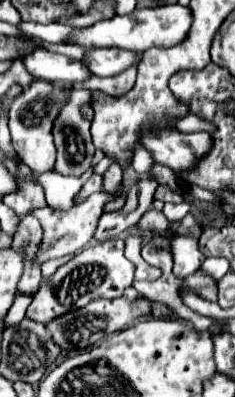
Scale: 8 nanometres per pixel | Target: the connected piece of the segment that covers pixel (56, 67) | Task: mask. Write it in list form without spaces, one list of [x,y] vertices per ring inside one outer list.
[[[32,49],[30,53],[24,53],[18,57],[22,61],[22,65],[26,67],[26,71],[34,77],[40,79],[50,79],[50,81],[84,81],[90,77],[90,73],[86,73],[84,65],[80,65],[80,61],[68,59],[64,55],[56,55],[56,53],[48,53],[44,49]]]

